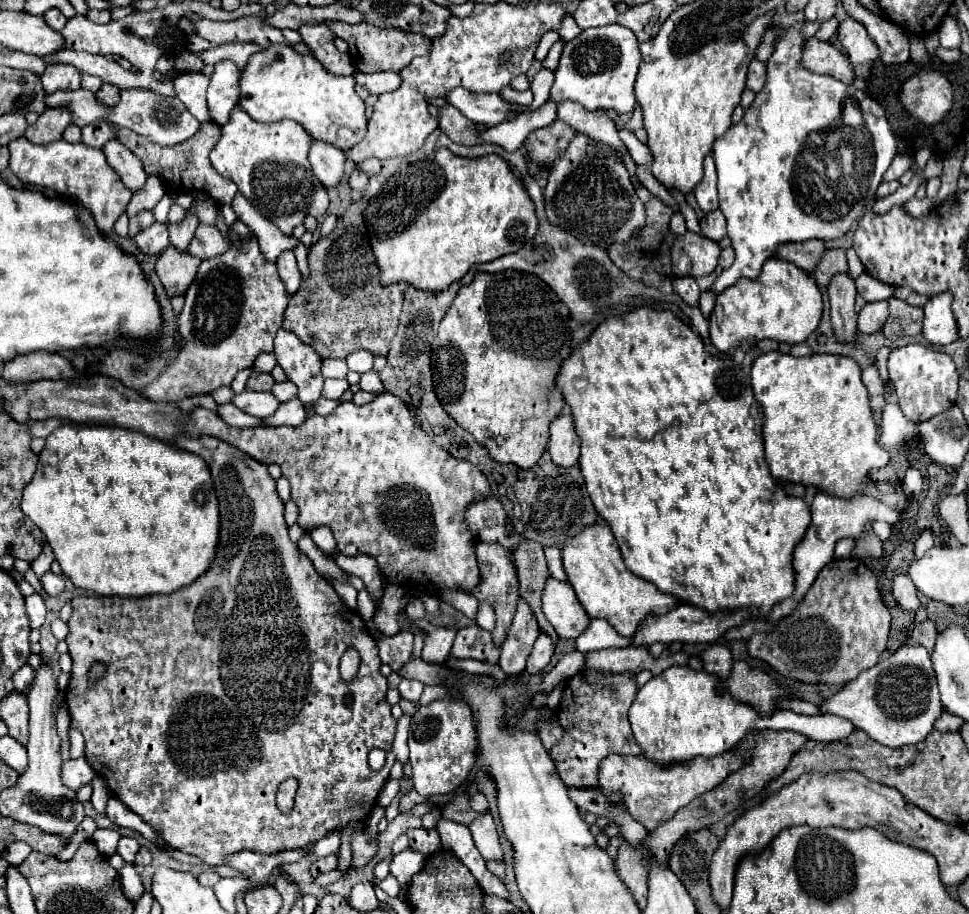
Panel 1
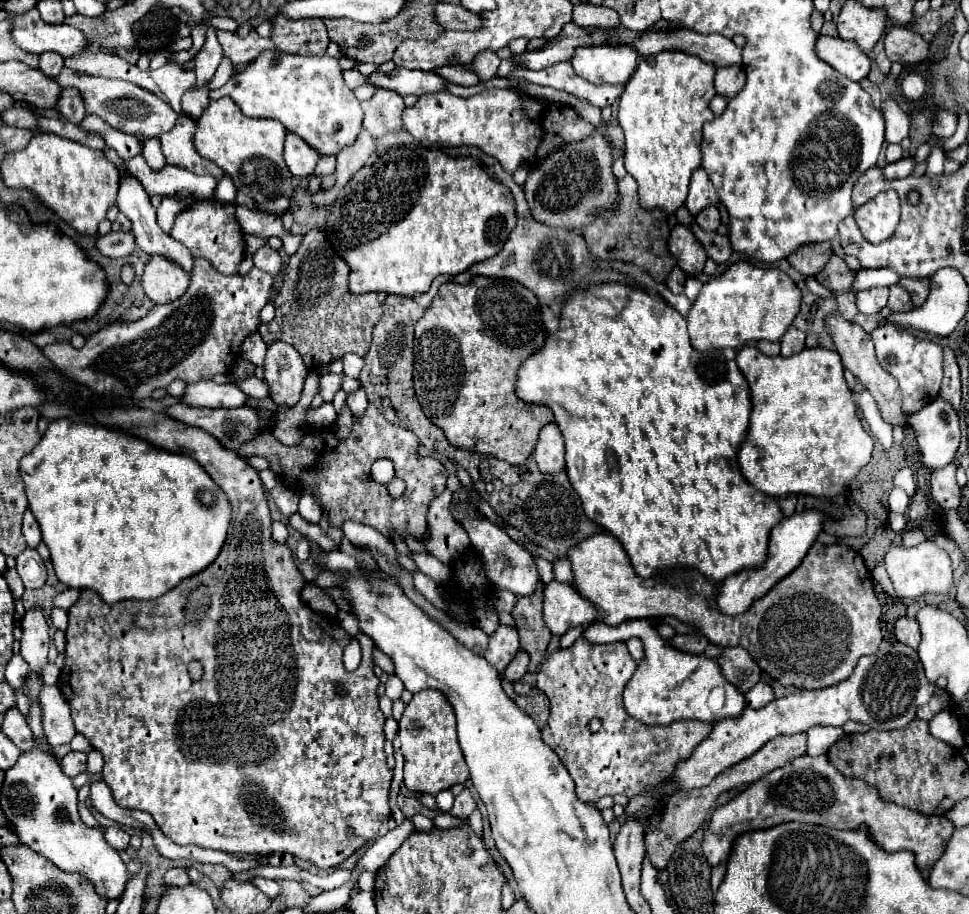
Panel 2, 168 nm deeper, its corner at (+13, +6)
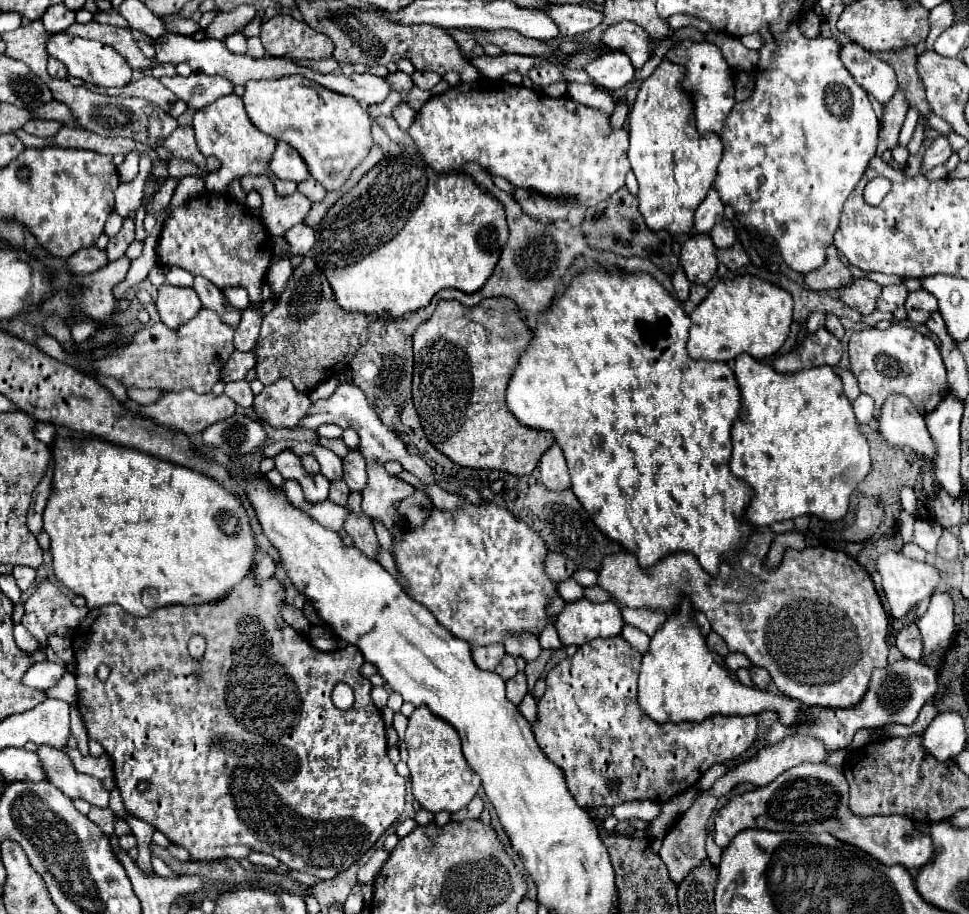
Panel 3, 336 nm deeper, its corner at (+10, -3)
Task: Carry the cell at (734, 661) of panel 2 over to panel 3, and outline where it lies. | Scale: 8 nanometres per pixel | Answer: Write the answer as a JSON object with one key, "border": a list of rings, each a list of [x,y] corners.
{"border":[[[753,667],[751,669],[751,677],[755,681],[755,687],[759,687],[759,689],[767,689],[767,685],[771,683],[769,673],[765,669],[759,669],[759,667]]]}

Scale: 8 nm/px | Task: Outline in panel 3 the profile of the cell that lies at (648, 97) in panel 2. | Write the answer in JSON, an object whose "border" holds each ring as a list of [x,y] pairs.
{"border":[[[663,59],[643,81],[629,115],[629,161],[639,181],[639,211],[647,227],[665,229],[673,235],[693,229],[695,209],[713,187],[723,155],[723,145],[715,135],[701,137],[697,133],[691,97],[679,87],[681,77],[683,67]]]}

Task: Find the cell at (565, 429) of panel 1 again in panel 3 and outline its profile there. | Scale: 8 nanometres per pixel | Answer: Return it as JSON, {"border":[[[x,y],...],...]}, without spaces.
{"border":[[[553,443],[549,447],[549,451],[541,457],[539,471],[541,471],[541,481],[543,481],[543,485],[547,489],[551,489],[551,491],[569,489],[571,479],[569,479],[567,463],[565,463],[563,451],[561,451],[561,447],[557,443]]]}

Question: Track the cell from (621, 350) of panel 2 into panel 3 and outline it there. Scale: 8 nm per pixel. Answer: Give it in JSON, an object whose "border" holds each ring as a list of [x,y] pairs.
{"border":[[[581,271],[567,291],[545,311],[545,319],[537,325],[533,331],[533,343],[529,343],[527,351],[519,357],[519,363],[515,365],[515,371],[507,383],[505,401],[507,407],[513,411],[517,421],[521,425],[537,429],[537,431],[549,431],[557,445],[563,449],[569,473],[571,473],[571,489],[589,513],[589,517],[595,521],[595,525],[613,541],[621,543],[627,551],[637,555],[641,567],[651,567],[659,559],[663,559],[669,553],[677,551],[689,551],[693,553],[703,569],[709,575],[715,575],[721,565],[721,557],[725,551],[737,551],[741,549],[753,529],[741,521],[743,511],[747,509],[751,501],[751,487],[731,475],[729,471],[729,459],[731,459],[731,425],[739,415],[741,399],[739,399],[739,387],[735,381],[733,371],[723,361],[693,361],[687,355],[686,342],[689,333],[689,317],[683,311],[681,303],[649,273],[643,271],[621,271],[621,273],[601,273],[601,271]]]}

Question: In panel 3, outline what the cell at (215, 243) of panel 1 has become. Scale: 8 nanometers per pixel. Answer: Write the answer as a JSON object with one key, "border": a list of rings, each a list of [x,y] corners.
{"border":[[[201,191],[197,197],[187,199],[183,205],[171,209],[157,245],[157,261],[163,267],[181,267],[193,275],[201,275],[215,287],[243,287],[249,293],[251,303],[259,303],[259,283],[263,283],[269,265],[273,261],[273,241],[271,233],[265,229],[261,217],[253,215],[249,207],[235,201],[231,195],[215,195],[211,191]]]}

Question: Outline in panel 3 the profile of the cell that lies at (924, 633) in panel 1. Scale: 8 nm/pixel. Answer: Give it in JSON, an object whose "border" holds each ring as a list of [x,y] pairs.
{"border":[[[915,623],[903,627],[899,633],[897,633],[897,649],[907,657],[907,659],[913,659],[913,661],[919,661],[921,655],[923,655],[923,641],[921,641],[921,633],[919,633],[919,627]]]}

